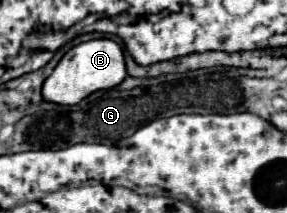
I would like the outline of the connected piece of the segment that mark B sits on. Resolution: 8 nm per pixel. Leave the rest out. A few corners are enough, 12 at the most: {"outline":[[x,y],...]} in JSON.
{"outline":[[87,40],[59,60],[43,98],[77,104],[121,84],[123,50]]}

